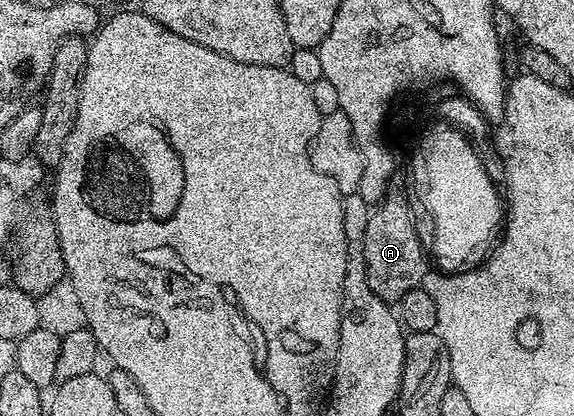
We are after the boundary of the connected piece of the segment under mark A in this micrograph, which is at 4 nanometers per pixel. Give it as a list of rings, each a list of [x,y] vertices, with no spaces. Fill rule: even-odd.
[[[389,192],[369,213],[372,214],[364,225],[364,233],[362,232],[368,282],[374,295],[389,303],[399,303],[406,291],[421,288],[424,284],[424,275],[430,269],[430,261],[428,265],[424,258],[426,245],[425,242],[424,245],[420,242],[420,233],[416,230],[412,209],[402,194]]]

